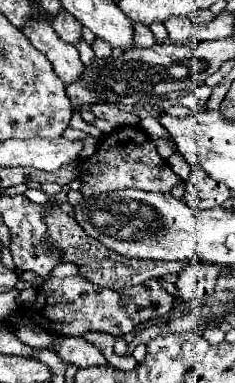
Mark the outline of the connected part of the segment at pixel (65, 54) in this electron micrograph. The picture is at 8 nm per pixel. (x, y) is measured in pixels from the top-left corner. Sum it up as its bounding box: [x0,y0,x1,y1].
[23,19,83,85]

